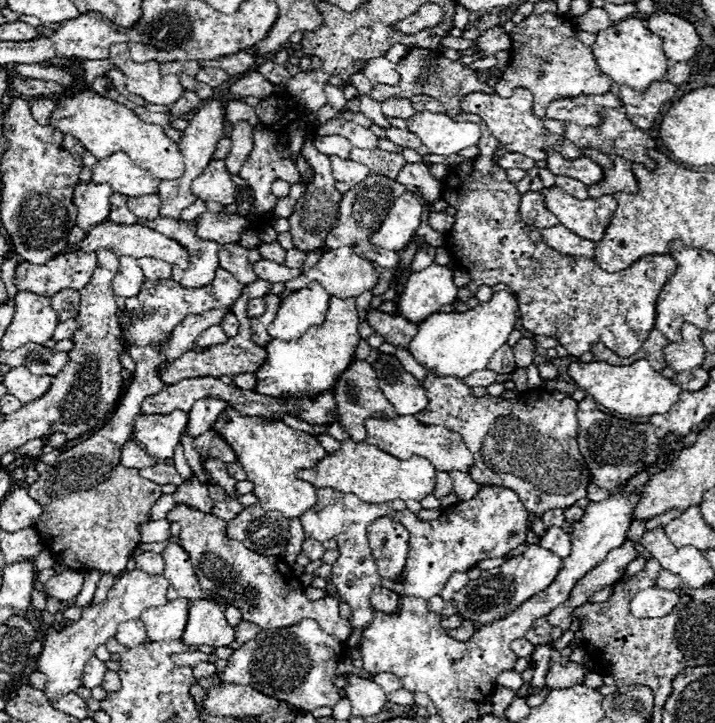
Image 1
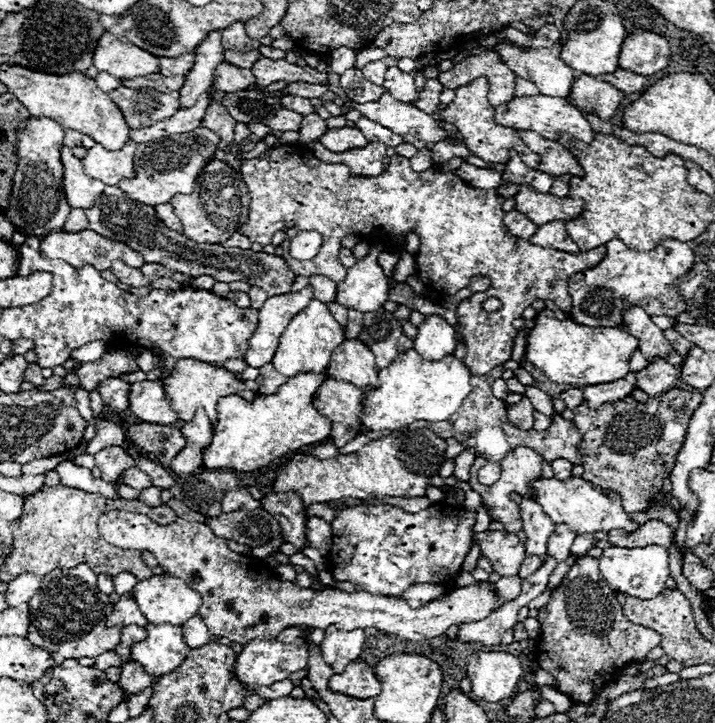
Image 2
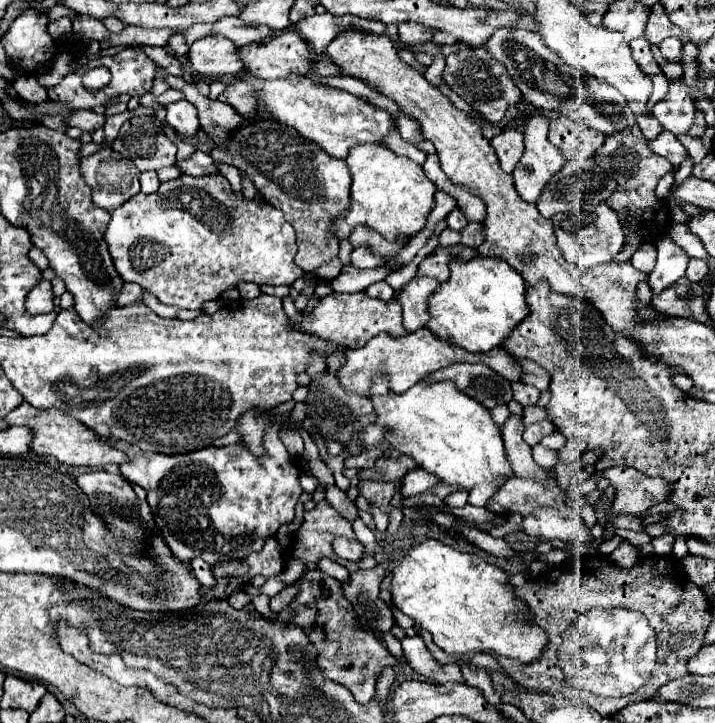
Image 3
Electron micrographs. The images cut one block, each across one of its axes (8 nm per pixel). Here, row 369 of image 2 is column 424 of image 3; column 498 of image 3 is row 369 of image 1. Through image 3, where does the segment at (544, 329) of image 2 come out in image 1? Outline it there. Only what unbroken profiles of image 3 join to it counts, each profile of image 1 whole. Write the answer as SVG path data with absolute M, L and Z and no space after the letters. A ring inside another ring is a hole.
M638 360L630 366L610 366L606 362L572 362L568 366L568 376L594 398L596 404L602 404L614 412L630 416L652 416L664 414L676 404L682 388L670 378L664 378L652 368L648 360Z

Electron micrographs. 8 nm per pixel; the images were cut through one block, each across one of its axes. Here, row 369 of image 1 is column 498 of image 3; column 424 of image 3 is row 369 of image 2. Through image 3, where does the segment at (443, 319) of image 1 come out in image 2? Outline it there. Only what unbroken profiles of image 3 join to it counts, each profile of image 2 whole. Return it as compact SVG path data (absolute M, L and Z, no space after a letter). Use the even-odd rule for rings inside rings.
M416 350L404 352L390 364L388 368L378 372L380 388L368 390L364 394L364 416L362 416L362 432L366 430L400 430L416 420L442 422L450 414L454 414L464 398L472 392L472 372L470 368L458 360L454 354L442 360L424 360Z

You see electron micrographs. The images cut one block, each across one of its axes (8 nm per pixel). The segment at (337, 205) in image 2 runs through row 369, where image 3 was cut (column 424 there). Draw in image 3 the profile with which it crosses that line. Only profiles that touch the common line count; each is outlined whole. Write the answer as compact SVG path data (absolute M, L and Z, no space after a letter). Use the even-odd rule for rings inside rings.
M416 468L416 470L408 472L406 478L402 480L402 494L404 494L404 498L420 496L438 484L440 484L440 480L436 476L428 474L424 468Z

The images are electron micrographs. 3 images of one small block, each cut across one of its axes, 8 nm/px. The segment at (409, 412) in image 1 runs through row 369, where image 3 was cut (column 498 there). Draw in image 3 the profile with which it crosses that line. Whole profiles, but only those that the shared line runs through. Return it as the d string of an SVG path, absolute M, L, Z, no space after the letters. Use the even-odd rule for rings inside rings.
M452 364L424 378L426 384L444 380L452 380L464 394L480 402L484 408L494 408L512 400L510 382L484 364Z

